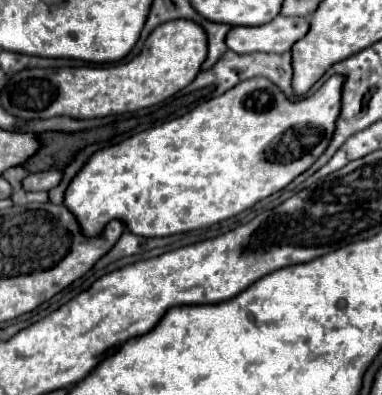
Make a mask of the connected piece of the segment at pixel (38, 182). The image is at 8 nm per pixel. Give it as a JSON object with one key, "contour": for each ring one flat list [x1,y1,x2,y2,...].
{"contour":[[47,170,47,172,37,172,37,174,29,174,23,180,23,188,27,192,39,192,39,190,51,190,53,186,57,186,61,180,61,172,59,170]]}

